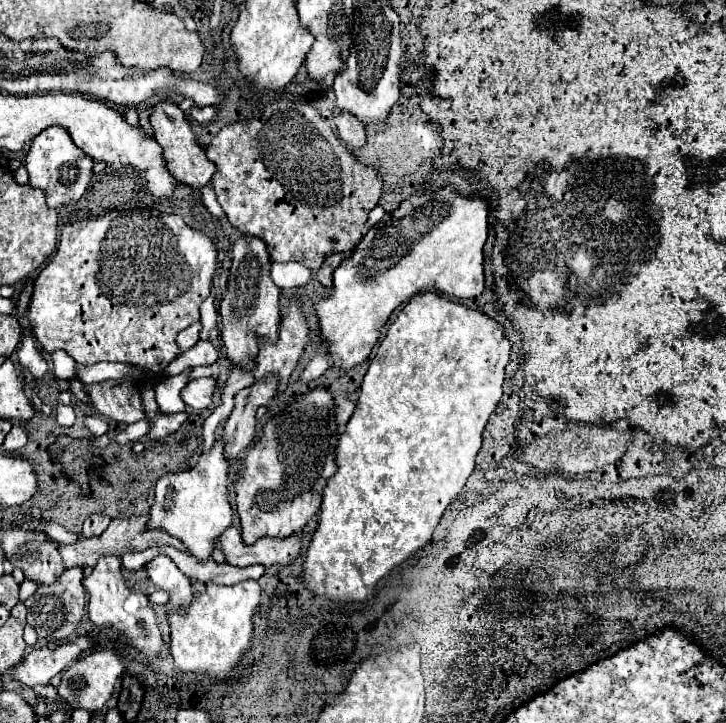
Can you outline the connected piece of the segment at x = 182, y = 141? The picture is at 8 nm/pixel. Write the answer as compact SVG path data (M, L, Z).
M157 103L155 105L155 111L151 115L151 127L155 131L155 141L163 147L163 157L165 157L165 167L167 171L177 179L181 181L185 187L191 189L193 197L197 203L203 203L201 199L201 189L205 185L209 185L213 173L217 171L217 167L213 167L213 163L209 163L209 159L205 157L203 149L195 143L193 139L193 133L191 133L191 127L187 123L187 117L183 111L179 111L179 107L175 103Z

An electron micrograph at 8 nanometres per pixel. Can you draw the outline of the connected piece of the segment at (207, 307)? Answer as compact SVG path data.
M209 295L209 299L205 299L201 303L201 331L199 331L199 339L209 341L211 339L211 329L217 325L217 311L215 311L215 297Z

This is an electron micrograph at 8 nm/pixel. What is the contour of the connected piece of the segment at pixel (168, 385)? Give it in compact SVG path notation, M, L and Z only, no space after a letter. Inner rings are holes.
M185 369L155 385L155 399L163 413L179 413L187 409L187 403L181 399L181 389L189 383L189 373L191 369Z

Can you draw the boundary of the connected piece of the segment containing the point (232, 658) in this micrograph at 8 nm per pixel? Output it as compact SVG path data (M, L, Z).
M243 581L239 585L205 585L205 593L195 593L193 603L187 615L169 615L171 623L171 645L169 651L173 655L175 669L183 675L207 675L211 683L225 683L231 679L231 673L239 667L239 661L245 653L251 651L253 645L253 613L259 605L261 589L257 581Z

